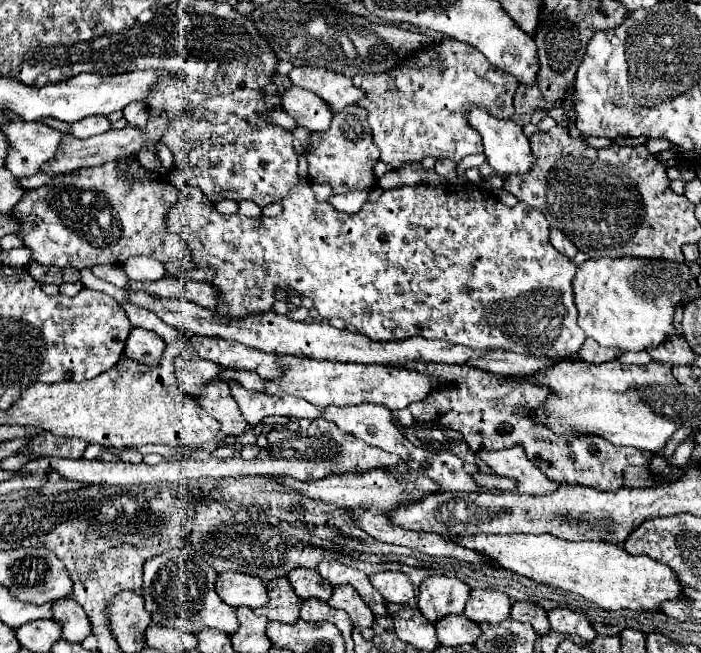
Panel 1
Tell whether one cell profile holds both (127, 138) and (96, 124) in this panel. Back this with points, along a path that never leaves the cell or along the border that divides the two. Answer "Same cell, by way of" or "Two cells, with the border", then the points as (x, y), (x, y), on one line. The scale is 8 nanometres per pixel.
Two cells, with the border (70, 133), (75, 138), (86, 140), (112, 129)

